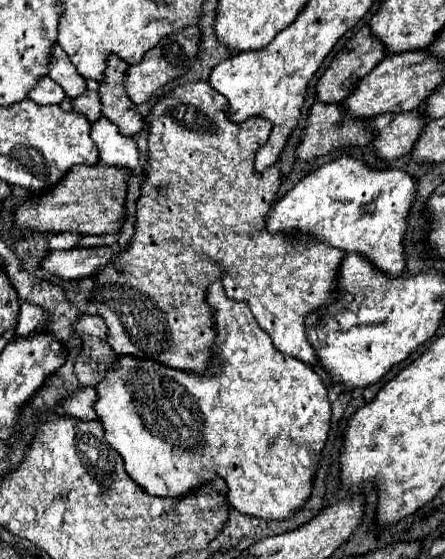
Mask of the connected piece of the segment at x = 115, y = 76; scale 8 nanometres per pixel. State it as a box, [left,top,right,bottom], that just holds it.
[99,55,143,135]

